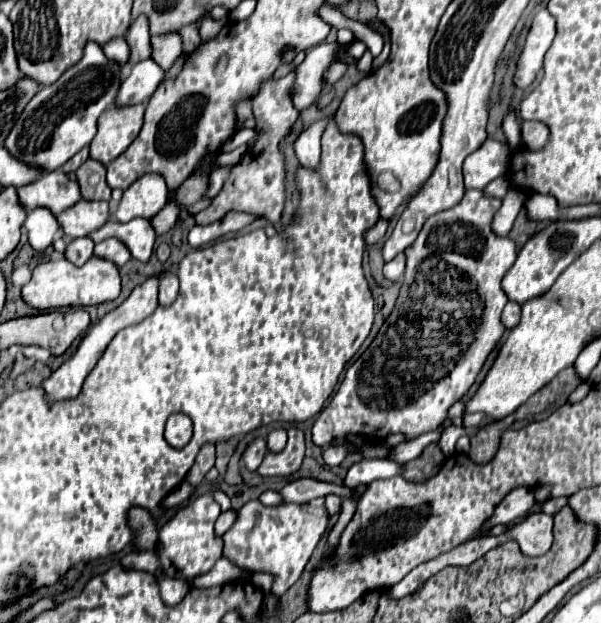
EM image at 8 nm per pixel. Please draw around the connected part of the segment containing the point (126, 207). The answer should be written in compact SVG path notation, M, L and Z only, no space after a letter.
M147 173L123 193L115 217L121 223L127 223L135 217L151 219L167 203L167 197L169 189L165 179L159 173Z

